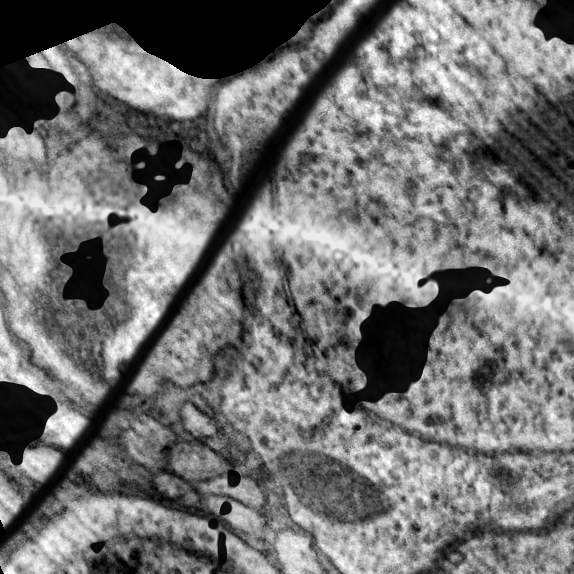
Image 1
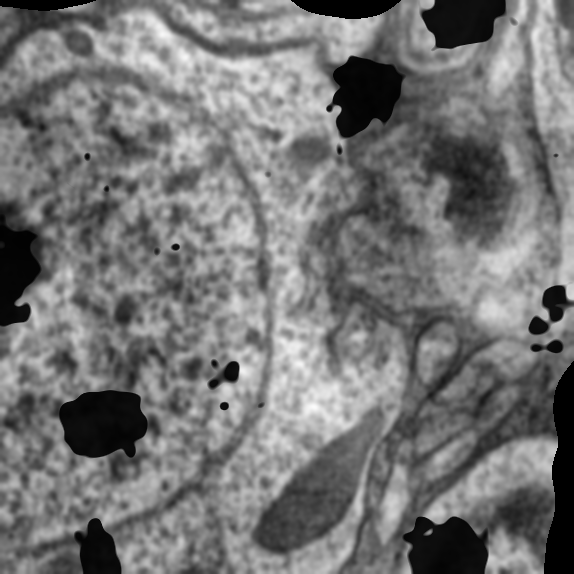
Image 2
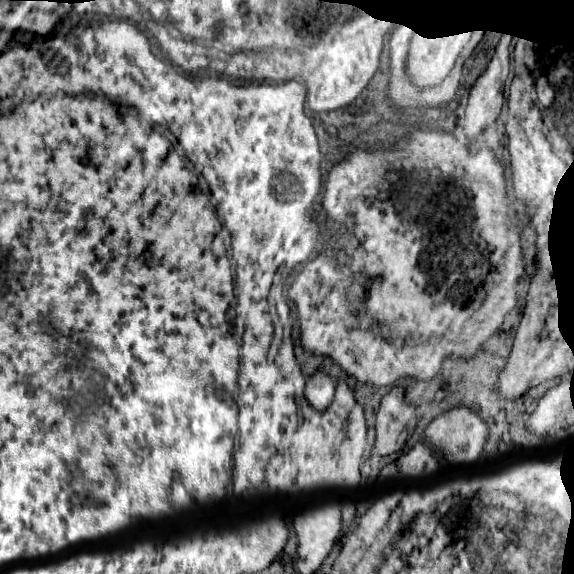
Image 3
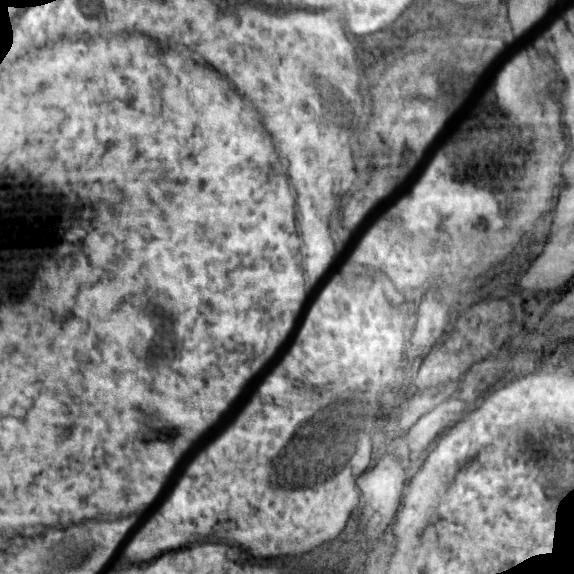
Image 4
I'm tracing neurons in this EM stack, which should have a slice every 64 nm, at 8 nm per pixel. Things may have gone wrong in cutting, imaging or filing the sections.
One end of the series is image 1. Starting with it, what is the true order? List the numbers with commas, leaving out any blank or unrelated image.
1, 4, 3, 2

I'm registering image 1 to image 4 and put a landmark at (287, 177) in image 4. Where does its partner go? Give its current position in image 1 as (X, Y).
(275, 185)

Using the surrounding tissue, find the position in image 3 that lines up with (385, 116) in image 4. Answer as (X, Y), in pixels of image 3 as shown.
(332, 189)

